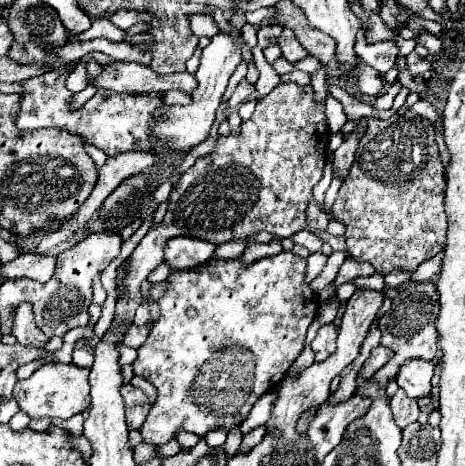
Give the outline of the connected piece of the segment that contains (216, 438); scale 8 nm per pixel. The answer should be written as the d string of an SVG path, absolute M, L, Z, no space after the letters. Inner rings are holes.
M217 428L217 430L211 430L205 434L205 440L209 446L221 446L227 438L227 430L225 428Z

